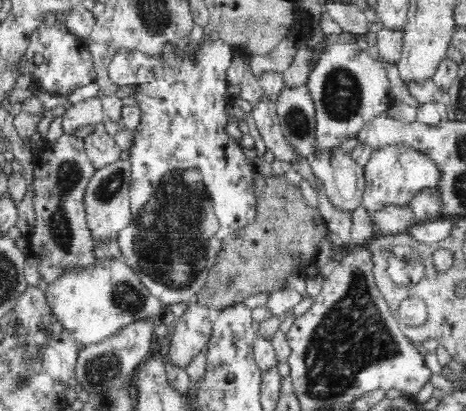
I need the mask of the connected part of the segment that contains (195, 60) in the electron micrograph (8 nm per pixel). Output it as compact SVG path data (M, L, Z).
M202 36L197 47L185 47L179 50L174 44L166 43L159 54L149 55L139 50L119 50L111 63L109 63L109 75L115 86L137 86L135 89L135 101L140 107L140 120L134 131L134 140L130 147L129 161L131 164L131 185L130 185L130 208L132 213L132 222L129 229L120 233L118 245L123 255L124 261L131 266L139 279L145 284L151 295L161 300L162 305L166 306L174 303L191 303L196 300L199 291L207 283L208 273L215 260L218 251L223 242L229 235L235 234L249 222L256 218L257 196L254 192L252 163L242 152L240 142L233 139L227 133L227 123L233 118L233 113L228 112L227 107L230 104L235 105L235 99L229 95L227 86L227 71L233 61L233 47L231 41L223 38L207 39Z

